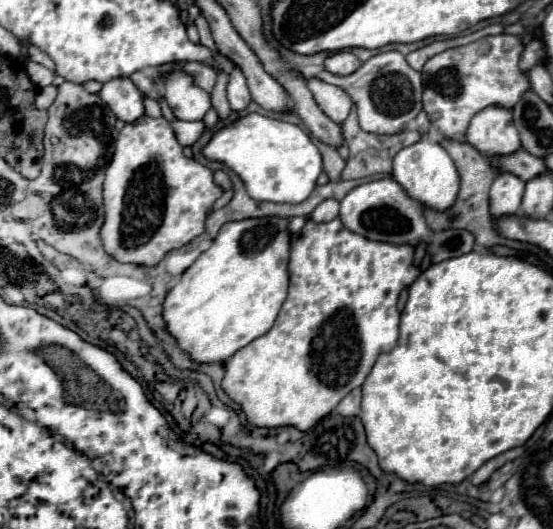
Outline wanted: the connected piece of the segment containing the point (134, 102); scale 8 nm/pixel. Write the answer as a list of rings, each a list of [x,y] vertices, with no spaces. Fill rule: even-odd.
[[[112,78],[102,84],[98,98],[110,106],[116,118],[124,122],[134,122],[144,114],[142,92],[132,84],[130,78]]]

